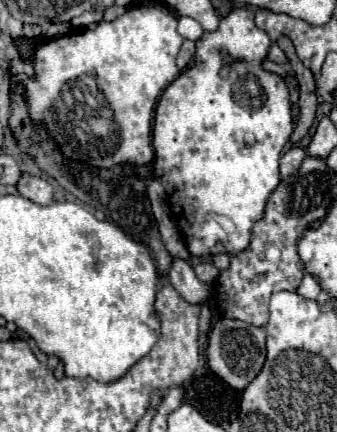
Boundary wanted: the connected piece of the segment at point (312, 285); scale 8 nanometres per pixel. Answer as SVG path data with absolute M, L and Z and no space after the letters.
M304 273L304 279L302 279L300 287L298 287L298 293L304 295L304 297L316 299L318 293L320 293L320 281L318 281L318 277L312 275L312 273Z

